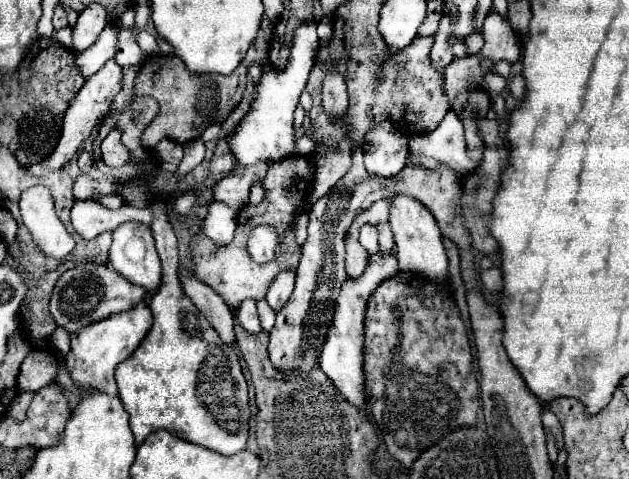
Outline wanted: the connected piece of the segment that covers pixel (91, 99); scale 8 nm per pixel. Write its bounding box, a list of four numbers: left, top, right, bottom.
[24,60,122,176]

